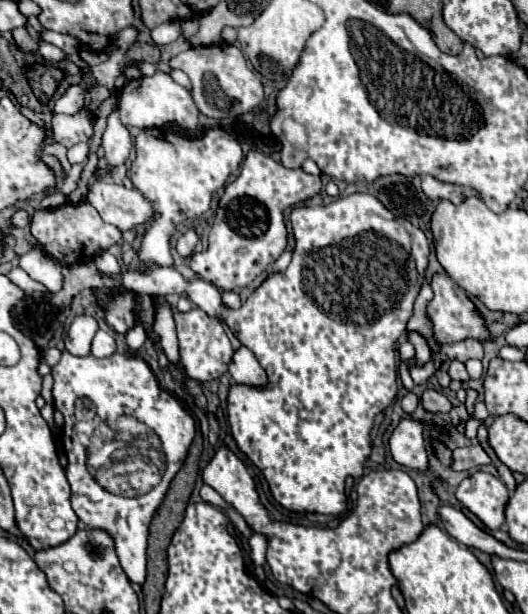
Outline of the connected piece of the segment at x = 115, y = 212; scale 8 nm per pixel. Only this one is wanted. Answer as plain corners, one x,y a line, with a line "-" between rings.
92,182
86,200
98,210
98,214
118,226
122,232
148,224
154,216
154,206
136,188
126,188
114,182

